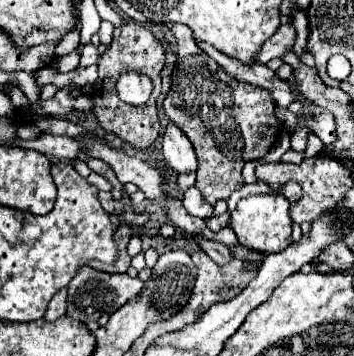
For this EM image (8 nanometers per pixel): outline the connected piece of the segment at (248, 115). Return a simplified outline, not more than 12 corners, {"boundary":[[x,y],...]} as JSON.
{"boundary":[[171,23],[163,111],[193,143],[207,203],[283,135],[269,91],[235,81]]}

